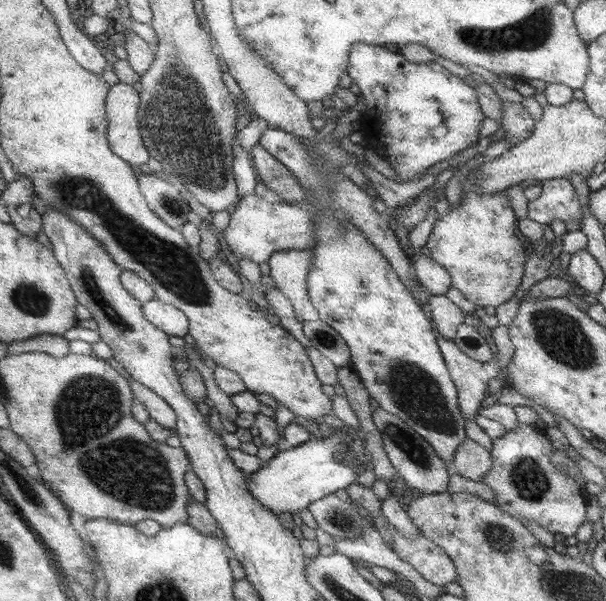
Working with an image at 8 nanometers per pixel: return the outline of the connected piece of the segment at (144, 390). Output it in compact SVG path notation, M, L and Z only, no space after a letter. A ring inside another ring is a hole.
M128 376L127 381L130 382L131 389L135 392L135 401L145 406L145 410L149 412L150 419L167 427L167 429L175 429L177 426L178 413L174 408L154 390L143 385L142 382L135 381L133 377Z

